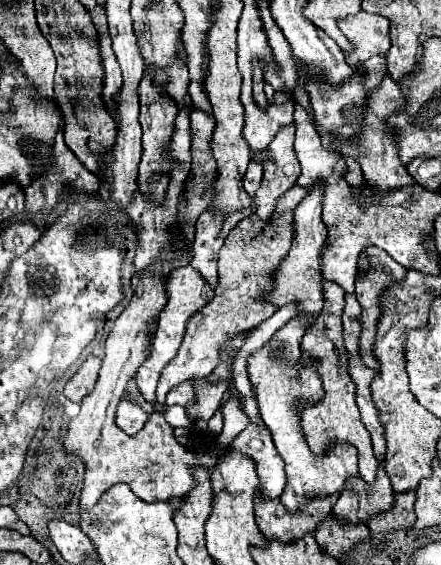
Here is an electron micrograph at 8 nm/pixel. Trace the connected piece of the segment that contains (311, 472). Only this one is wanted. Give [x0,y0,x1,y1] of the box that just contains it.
[249,342,359,510]

